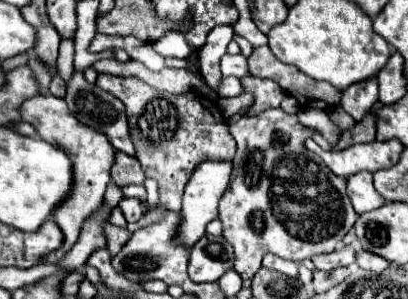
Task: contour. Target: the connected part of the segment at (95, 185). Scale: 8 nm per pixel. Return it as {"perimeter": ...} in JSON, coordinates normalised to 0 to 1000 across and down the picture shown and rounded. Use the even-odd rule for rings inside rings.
{"perimeter":[[[96,314],[100,328],[71,328],[56,341],[51,355],[51,395],[71,415],[86,421],[91,448],[140,488],[145,502],[154,502],[174,548],[179,548],[179,615],[174,615],[174,642],[164,649],[164,662],[154,662],[145,682],[140,682],[140,702],[130,702],[130,736],[135,749],[150,763],[159,803],[154,803],[154,823],[150,836],[130,836],[125,849],[115,849],[105,863],[105,883],[145,883],[154,870],[154,856],[179,829],[179,816],[189,809],[194,783],[199,783],[199,763],[203,763],[203,742],[248,696],[252,682],[252,649],[257,649],[257,629],[272,602],[267,589],[267,562],[277,548],[277,522],[282,522],[282,502],[277,488],[267,482],[262,455],[248,448],[248,441],[233,441],[213,421],[203,421],[199,408],[189,408],[189,395],[179,395],[179,381],[169,381],[169,361],[159,348],[154,328],[135,328],[125,314],[105,321]]]}

